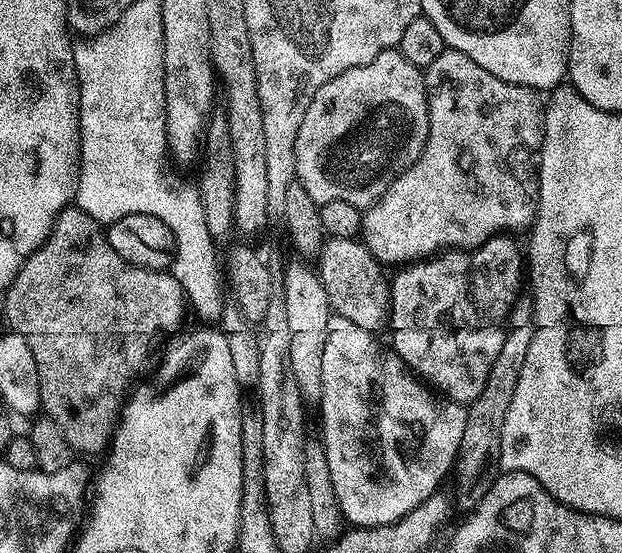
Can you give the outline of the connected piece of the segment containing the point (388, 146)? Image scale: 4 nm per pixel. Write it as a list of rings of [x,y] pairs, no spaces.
[[[397,49],[382,51],[377,53],[377,57],[373,57],[373,61],[369,61],[369,65],[357,65],[353,69],[345,69],[345,73],[333,77],[333,81],[321,85],[321,89],[313,93],[313,101],[309,101],[309,109],[305,109],[305,117],[301,117],[301,129],[297,129],[295,178],[303,186],[305,193],[309,193],[309,197],[313,197],[313,201],[317,204],[325,201],[349,201],[349,205],[357,205],[361,209],[372,207],[389,189],[394,179],[401,173],[405,173],[405,169],[409,169],[409,165],[413,165],[417,157],[421,157],[428,133],[429,109],[427,108],[427,85],[424,72],[418,67],[409,65],[409,61],[405,61],[405,57],[401,57]]]

